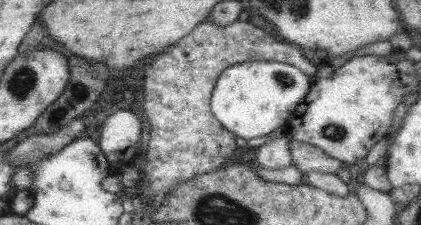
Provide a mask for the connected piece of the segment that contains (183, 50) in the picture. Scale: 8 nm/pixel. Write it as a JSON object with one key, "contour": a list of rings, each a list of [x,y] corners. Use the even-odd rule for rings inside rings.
{"contour":[[[237,19],[226,26],[204,21],[170,51],[163,53],[153,60],[144,73],[146,81],[143,81],[146,85],[143,88],[146,93],[144,111],[150,121],[145,150],[147,162],[142,170],[149,188],[140,196],[144,209],[164,206],[176,185],[225,167],[228,157],[234,153],[234,134],[223,128],[212,115],[211,108],[212,90],[223,70],[248,61],[279,61],[297,67],[309,77],[316,73],[316,66],[302,57],[300,47]]]}

